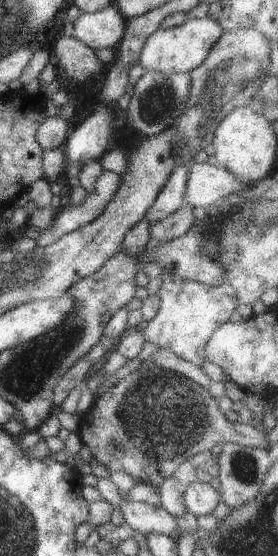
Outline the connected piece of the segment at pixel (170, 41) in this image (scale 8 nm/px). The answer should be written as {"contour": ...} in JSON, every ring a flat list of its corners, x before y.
{"contour":[[205,16,201,19,189,19,175,28,160,28,147,38,143,50,139,54,138,64,146,72,154,71,166,74,191,72,191,70,203,64,203,61,207,59,207,54,215,46,215,42,223,34,225,34,225,28,217,20,213,20,211,16]]}

